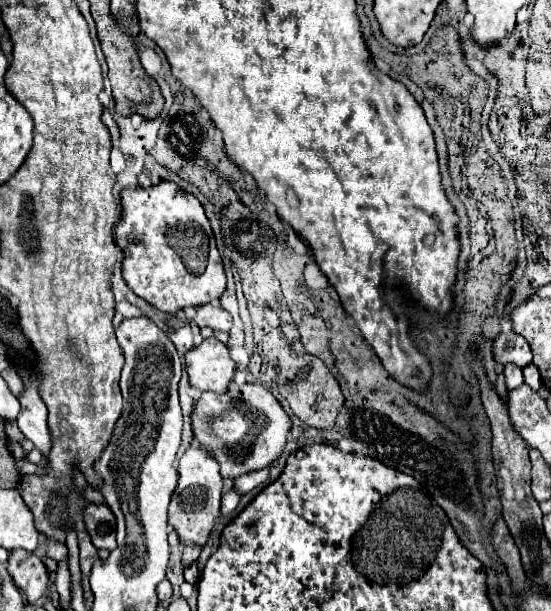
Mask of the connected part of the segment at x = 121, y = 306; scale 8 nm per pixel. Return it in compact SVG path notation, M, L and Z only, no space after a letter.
M128 300L118 302L118 304L116 304L116 312L118 312L124 320L130 320L130 318L138 318L138 316L140 316L140 310L138 310L134 304L130 304Z

